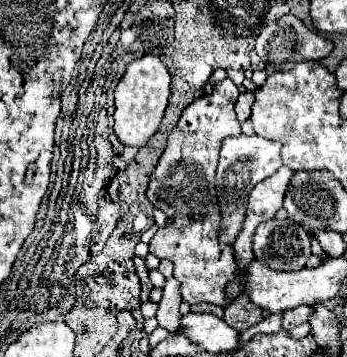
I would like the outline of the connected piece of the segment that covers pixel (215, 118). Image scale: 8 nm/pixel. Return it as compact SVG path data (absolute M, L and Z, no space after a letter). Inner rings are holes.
M224 78L220 84L214 86L214 92L208 96L202 96L198 100L194 100L180 116L176 128L170 132L168 136L168 144L166 150L160 156L160 162L150 178L146 196L150 198L150 202L158 208L162 208L172 220L174 220L174 228L160 228L156 232L156 236L150 240L150 252L158 258L168 258L174 264L174 278L182 284L182 300L188 304L198 304L198 302L212 302L218 306L226 306L222 304L222 300L226 300L226 284L230 280L234 280L238 268L234 268L234 250L232 248L222 248L216 240L218 234L218 220L220 220L220 212L218 212L218 204L216 204L216 192L214 192L214 172L218 166L218 150L224 138L230 136L240 136L240 122L236 120L236 112L234 112L234 104L240 96L240 90L234 86L234 82L230 78Z

